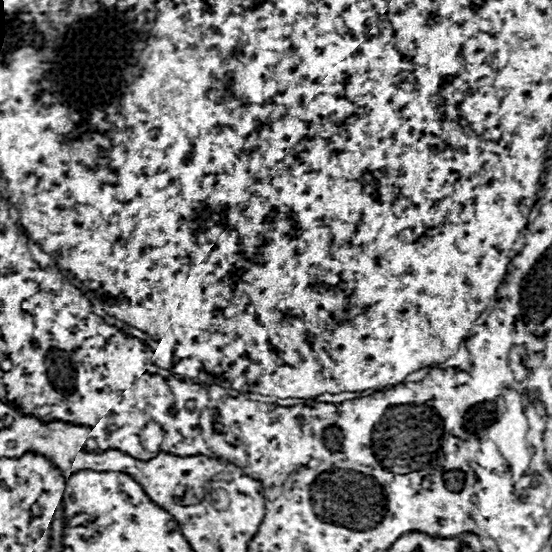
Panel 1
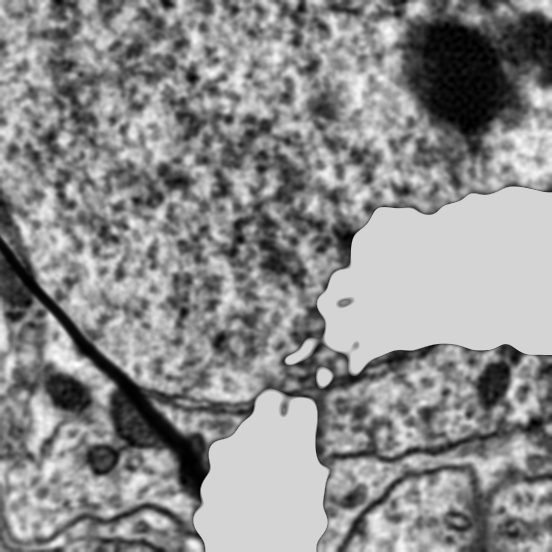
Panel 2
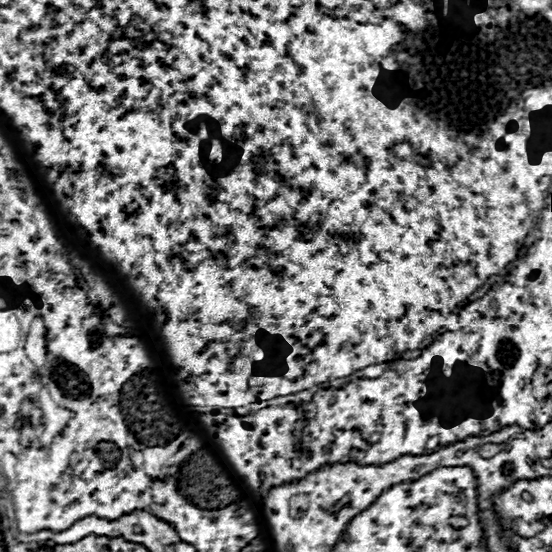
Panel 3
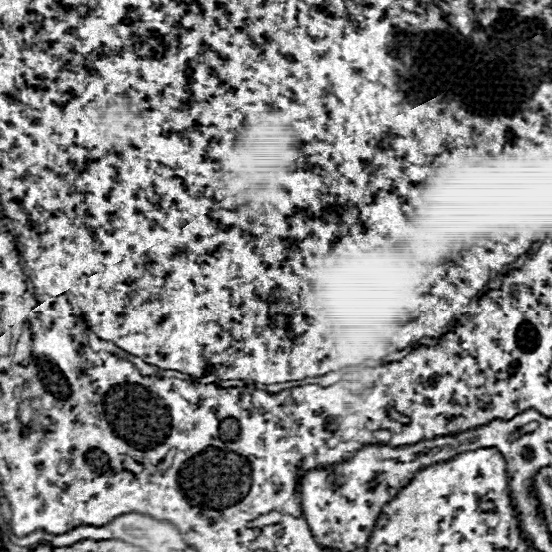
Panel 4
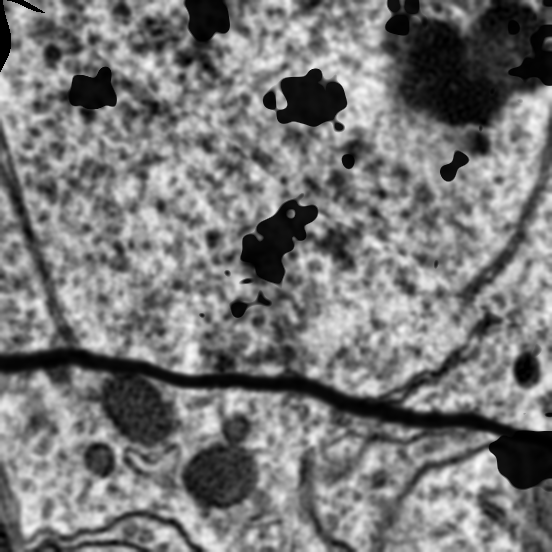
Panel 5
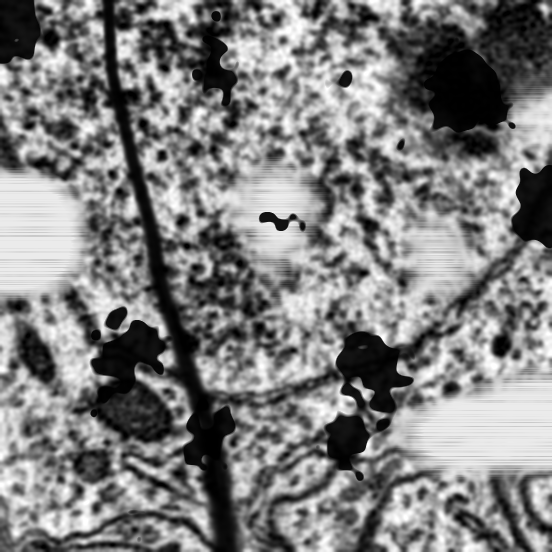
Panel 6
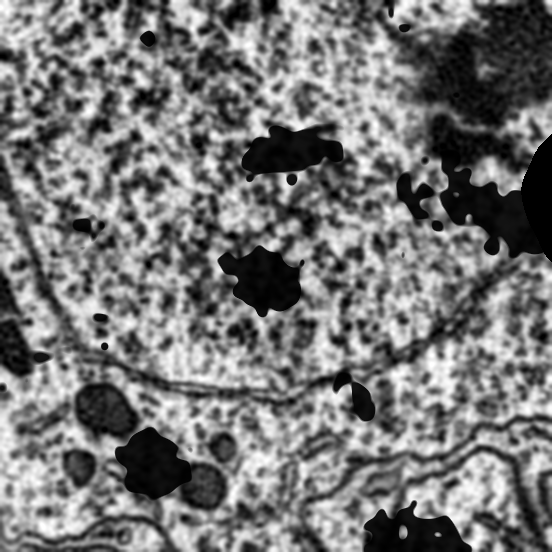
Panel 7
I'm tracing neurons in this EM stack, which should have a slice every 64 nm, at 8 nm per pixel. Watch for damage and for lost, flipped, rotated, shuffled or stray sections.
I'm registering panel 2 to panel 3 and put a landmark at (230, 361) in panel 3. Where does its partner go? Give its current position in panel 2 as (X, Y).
(240, 356)

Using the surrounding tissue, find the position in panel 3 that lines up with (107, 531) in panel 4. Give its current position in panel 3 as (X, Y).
(111, 526)

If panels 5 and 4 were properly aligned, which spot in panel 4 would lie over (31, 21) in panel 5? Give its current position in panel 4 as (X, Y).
(4, 16)

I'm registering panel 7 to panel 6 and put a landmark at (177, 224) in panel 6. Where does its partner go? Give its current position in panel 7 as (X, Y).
(194, 221)

